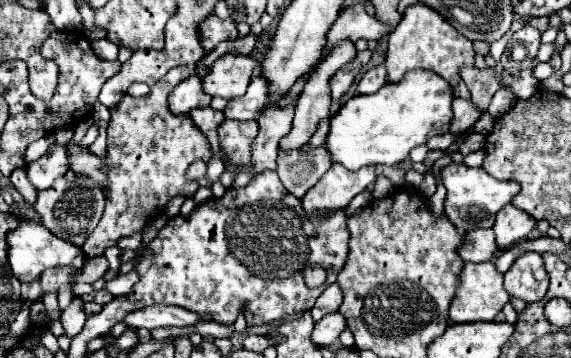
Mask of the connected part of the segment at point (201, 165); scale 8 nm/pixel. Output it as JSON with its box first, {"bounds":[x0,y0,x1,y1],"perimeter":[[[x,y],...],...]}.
{"bounds":[186,161,206,181],"perimeter":[[[194,161],[194,163],[188,167],[188,171],[186,171],[186,179],[188,179],[188,181],[198,181],[198,179],[202,179],[202,177],[206,177],[206,163],[204,163],[204,161]]]}

